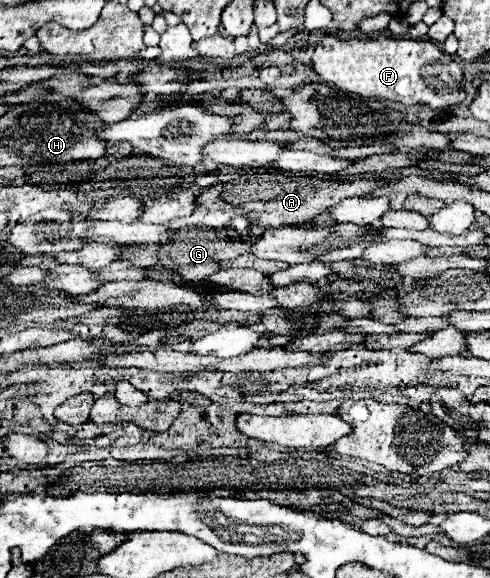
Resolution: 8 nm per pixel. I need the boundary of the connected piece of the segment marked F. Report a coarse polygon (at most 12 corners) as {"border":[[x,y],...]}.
{"border":[[324,33],[312,69],[360,97],[432,109],[466,97],[428,39]]}

